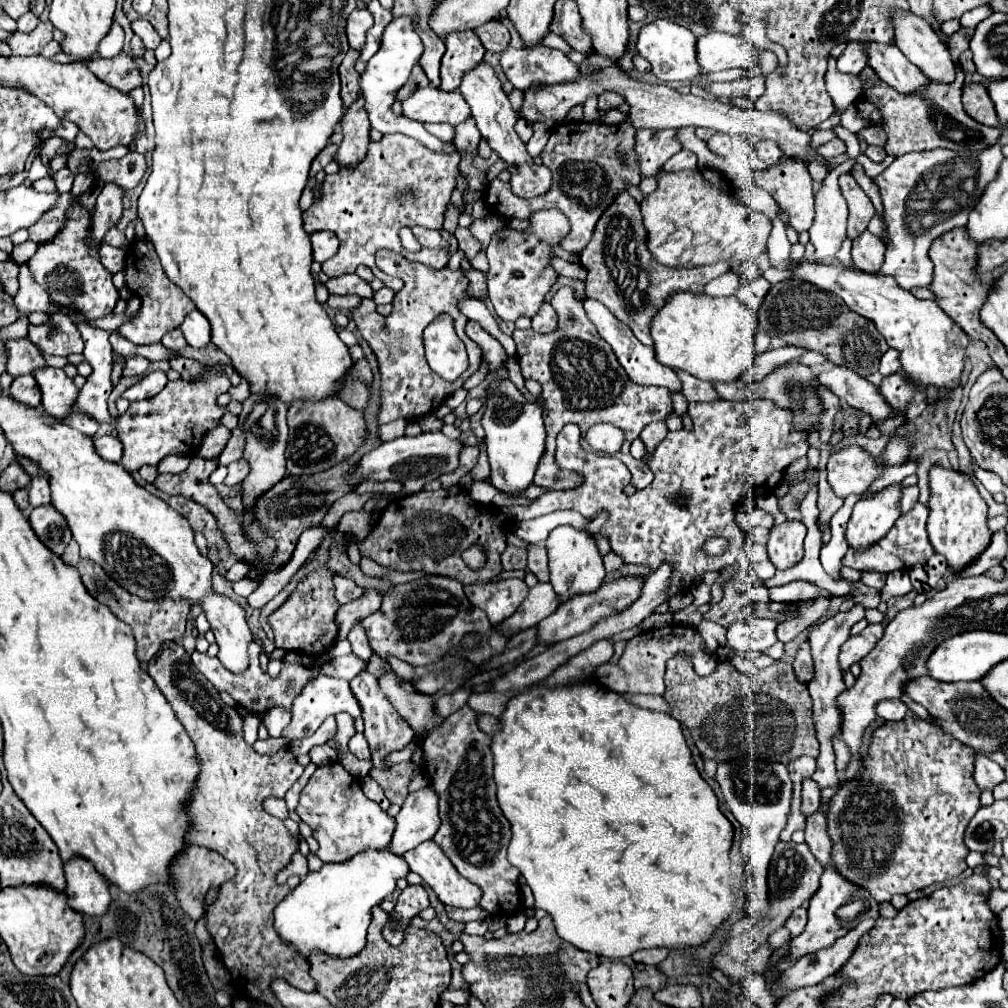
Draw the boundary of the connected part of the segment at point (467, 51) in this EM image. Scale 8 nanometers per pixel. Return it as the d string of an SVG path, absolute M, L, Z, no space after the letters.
M461 31L451 33L445 39L447 51L441 59L441 91L455 91L461 85L461 79L467 71L475 69L485 51L483 45L479 45L479 39L475 39L473 31Z

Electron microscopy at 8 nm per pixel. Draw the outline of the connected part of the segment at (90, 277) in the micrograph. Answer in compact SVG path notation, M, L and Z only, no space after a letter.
M77 173L73 181L71 195L75 197L75 203L65 213L65 223L55 235L53 241L39 245L35 257L27 263L29 271L33 273L35 281L51 295L55 303L61 303L61 307L73 307L75 311L83 313L85 317L97 319L113 313L115 303L119 301L119 293L111 283L111 273L101 265L99 261L99 245L87 245L87 239L91 235L91 213L79 203L79 197L91 187L93 173Z

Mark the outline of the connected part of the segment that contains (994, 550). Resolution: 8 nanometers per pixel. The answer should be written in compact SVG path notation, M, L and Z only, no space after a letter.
M999 529L993 539L991 539L991 545L987 547L987 551L983 551L983 555L971 563L971 567L963 569L963 573L955 573L955 577L963 577L963 575L981 575L985 573L987 569L991 569L993 565L1001 565L1001 561L1005 559L1007 555L1007 533L1005 529Z

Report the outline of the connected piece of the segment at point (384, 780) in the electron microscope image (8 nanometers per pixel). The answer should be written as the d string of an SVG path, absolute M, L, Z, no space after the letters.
M399 763L391 769L373 767L369 771L369 775L383 787L385 797L395 805L403 805L405 797L409 795L407 787L417 773L419 773L419 767L413 765L413 763Z

